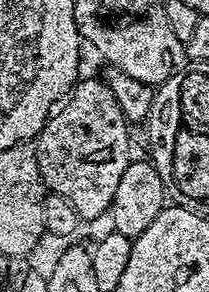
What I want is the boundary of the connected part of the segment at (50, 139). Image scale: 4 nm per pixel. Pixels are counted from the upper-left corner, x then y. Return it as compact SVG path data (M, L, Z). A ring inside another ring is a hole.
M76 80L62 108L48 117L43 130L34 138L33 148L39 168L38 180L44 186L47 184L50 192L69 199L80 222L87 223L110 210L117 183L121 183L121 175L125 175L129 160L129 123L117 107L106 82L83 80Z

